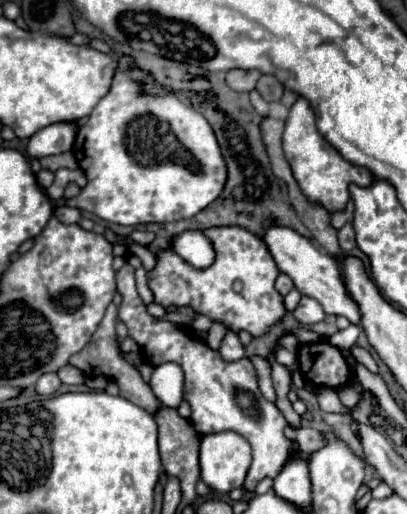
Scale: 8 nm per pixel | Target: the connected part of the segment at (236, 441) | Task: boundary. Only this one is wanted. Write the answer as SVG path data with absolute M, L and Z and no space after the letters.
M217 432L201 438L201 454L199 454L201 480L215 492L229 494L235 488L243 488L251 462L253 462L251 446L237 432Z

